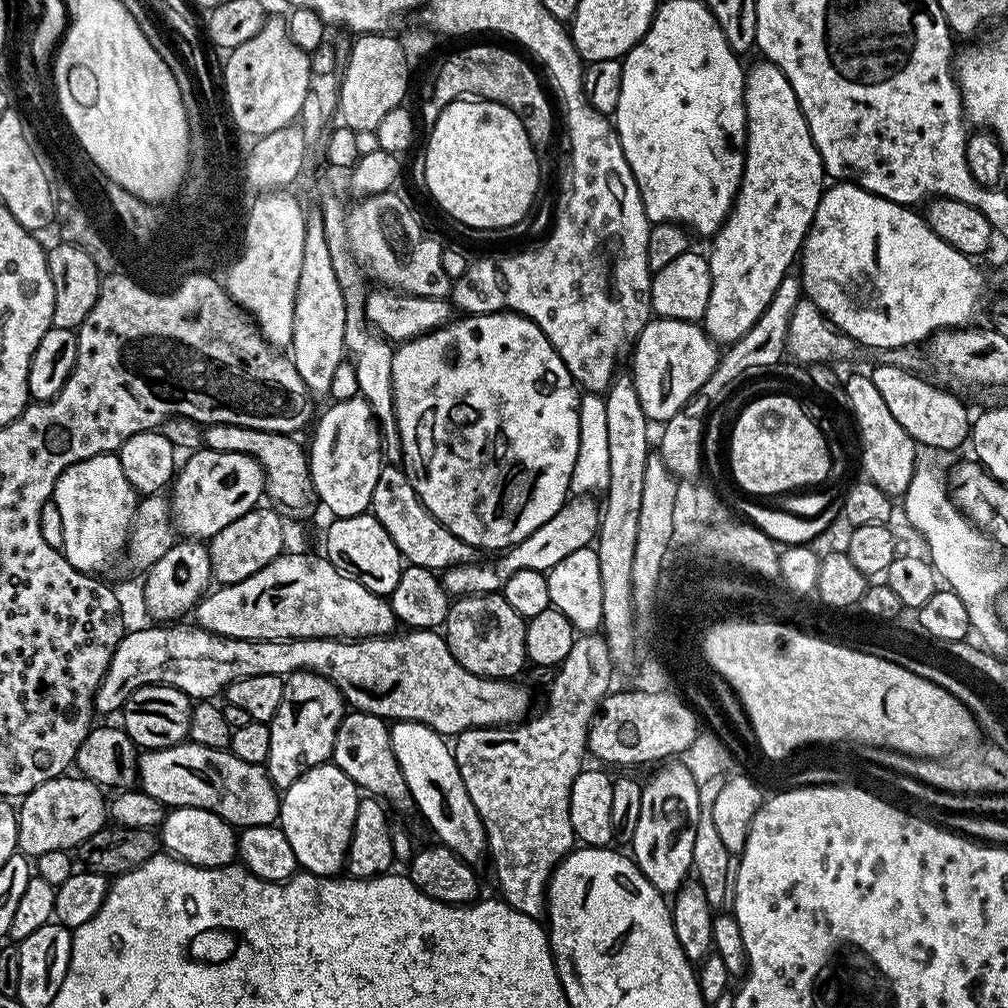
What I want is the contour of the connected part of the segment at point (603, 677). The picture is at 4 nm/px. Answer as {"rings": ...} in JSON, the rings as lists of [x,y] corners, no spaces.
{"rings":[[[577,635],[570,654],[555,669],[547,685],[548,701],[535,716],[529,715],[519,724],[498,728],[471,728],[461,732],[454,740],[454,751],[462,782],[470,793],[470,802],[482,818],[482,826],[488,839],[488,856],[492,860],[492,872],[496,875],[499,895],[505,904],[527,916],[543,917],[548,902],[548,880],[561,860],[573,851],[577,843],[574,826],[570,826],[570,790],[574,778],[585,767],[584,756],[589,751],[588,727],[612,684],[614,665],[610,646],[603,635]]]}

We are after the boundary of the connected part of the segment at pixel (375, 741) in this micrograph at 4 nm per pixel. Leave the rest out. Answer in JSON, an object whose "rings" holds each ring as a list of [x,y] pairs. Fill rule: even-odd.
{"rings":[[[345,711],[338,732],[334,734],[331,763],[344,771],[357,788],[379,798],[385,805],[393,804],[400,812],[413,811],[412,795],[406,786],[406,778],[402,778],[398,758],[394,758],[392,734],[384,717],[369,712]]]}

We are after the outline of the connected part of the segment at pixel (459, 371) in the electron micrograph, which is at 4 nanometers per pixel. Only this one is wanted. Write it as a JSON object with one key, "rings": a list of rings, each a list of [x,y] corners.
{"rings":[[[481,312],[479,314],[464,314],[459,317],[455,322],[449,322],[436,328],[432,332],[426,332],[423,336],[415,336],[412,340],[403,341],[393,351],[392,354],[392,385],[394,386],[394,400],[395,400],[395,418],[396,425],[399,430],[399,438],[402,442],[403,454],[401,456],[402,466],[408,473],[408,480],[411,485],[414,486],[415,492],[422,500],[423,504],[428,510],[455,537],[461,538],[464,542],[470,542],[471,545],[477,547],[477,549],[483,550],[494,550],[493,552],[501,552],[511,548],[513,545],[522,541],[524,538],[529,537],[534,530],[542,526],[543,522],[548,522],[550,518],[554,516],[561,509],[563,504],[567,503],[570,496],[569,488],[571,486],[571,475],[574,474],[574,466],[578,459],[578,448],[579,448],[579,408],[581,393],[578,391],[578,385],[575,380],[572,379],[570,370],[566,366],[566,362],[562,362],[562,358],[558,354],[558,350],[554,350],[554,346],[546,338],[546,334],[542,334],[542,330],[537,324],[534,323],[530,318],[521,316],[518,312]]]}

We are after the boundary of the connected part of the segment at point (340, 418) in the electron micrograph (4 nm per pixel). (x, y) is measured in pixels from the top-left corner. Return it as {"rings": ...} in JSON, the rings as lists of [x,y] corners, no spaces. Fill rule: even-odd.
{"rings":[[[361,396],[338,400],[330,404],[330,408],[319,418],[310,446],[308,445],[308,468],[311,470],[313,492],[319,503],[332,513],[335,519],[356,517],[369,511],[371,507],[375,483],[384,467],[383,449],[380,447],[380,429],[372,419],[369,403]]]}

